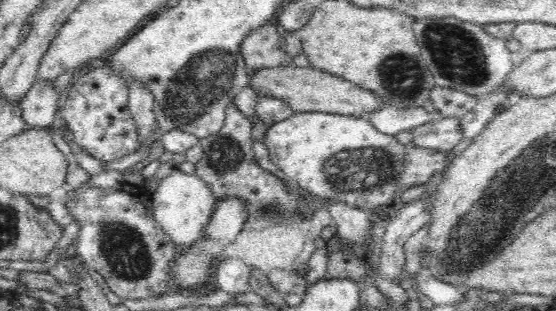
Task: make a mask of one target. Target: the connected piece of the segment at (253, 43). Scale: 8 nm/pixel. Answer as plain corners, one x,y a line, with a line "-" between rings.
264,23
242,39
239,57
245,60
248,74
260,67
291,64
292,56
289,56
286,48
280,45
280,38
278,26

